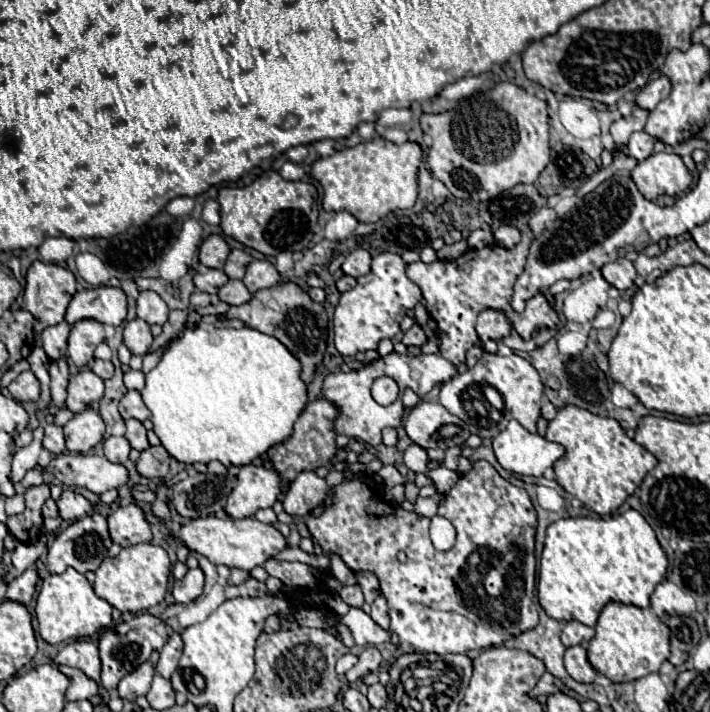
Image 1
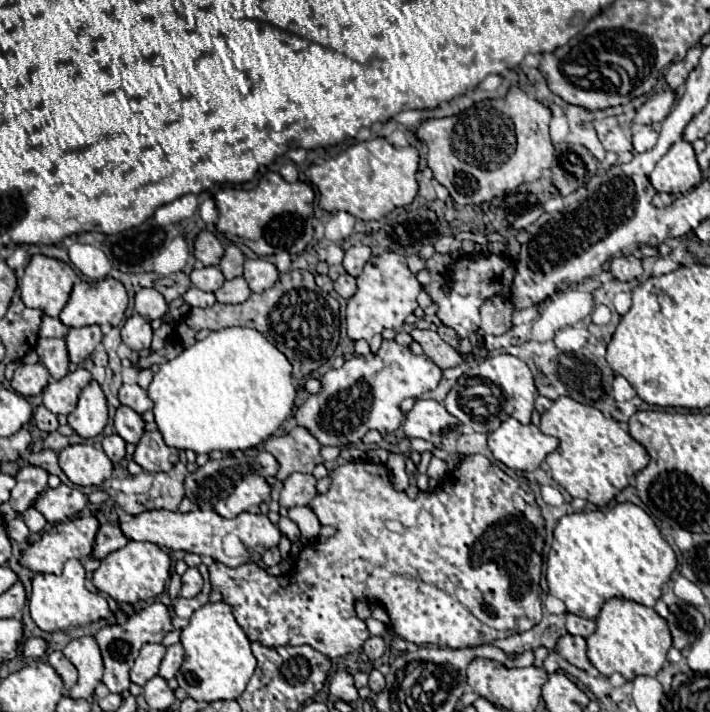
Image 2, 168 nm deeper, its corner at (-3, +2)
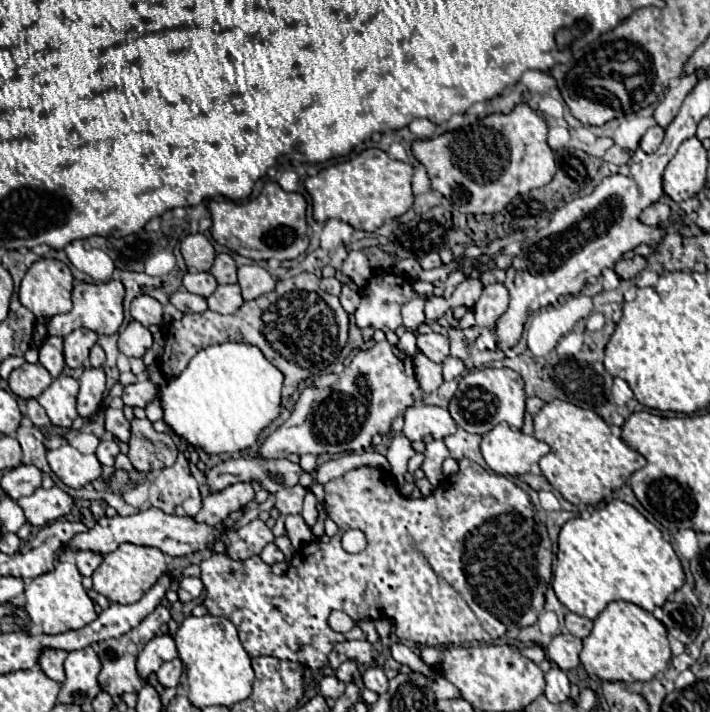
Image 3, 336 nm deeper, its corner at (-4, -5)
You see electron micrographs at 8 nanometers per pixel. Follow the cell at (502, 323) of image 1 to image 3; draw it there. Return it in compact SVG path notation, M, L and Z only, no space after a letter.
M490 284L484 288L480 300L474 304L476 324L494 328L496 320L506 312L508 308L508 290L504 284Z

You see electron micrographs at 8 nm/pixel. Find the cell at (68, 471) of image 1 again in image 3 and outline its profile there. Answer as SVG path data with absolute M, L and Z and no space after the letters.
M70 444L48 450L46 458L52 472L70 488L82 488L102 474L100 462L94 454L80 454Z

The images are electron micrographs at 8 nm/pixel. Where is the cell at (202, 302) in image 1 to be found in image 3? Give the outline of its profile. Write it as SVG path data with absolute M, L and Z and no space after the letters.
M184 288L170 294L170 304L174 304L184 314L186 312L204 312L204 310L208 310L208 304L206 304L206 300L202 296L192 294L192 292L184 290Z

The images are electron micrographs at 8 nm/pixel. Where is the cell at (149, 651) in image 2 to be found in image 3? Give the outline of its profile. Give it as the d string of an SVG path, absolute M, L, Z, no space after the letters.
M160 634L152 638L138 656L138 674L146 680L148 674L156 672L164 662L176 658L176 644L170 634Z

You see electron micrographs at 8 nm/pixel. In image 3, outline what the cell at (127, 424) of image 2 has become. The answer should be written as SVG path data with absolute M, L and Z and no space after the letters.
M106 408L106 412L104 412L104 424L106 424L106 430L110 434L114 434L116 438L120 438L122 442L130 440L130 422L124 418L122 410Z

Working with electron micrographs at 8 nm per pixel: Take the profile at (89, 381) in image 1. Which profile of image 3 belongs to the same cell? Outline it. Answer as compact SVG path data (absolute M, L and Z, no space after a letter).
M60 374L52 384L40 394L38 402L46 410L50 422L58 428L70 428L76 412L76 394L78 394L78 382L70 376Z

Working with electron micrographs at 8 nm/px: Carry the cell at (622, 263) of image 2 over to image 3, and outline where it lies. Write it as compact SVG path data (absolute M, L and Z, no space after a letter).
M634 256L632 260L620 260L620 262L614 266L614 270L616 270L616 274L618 274L620 278L628 280L628 278L634 278L636 274L640 274L640 272L644 270L644 266L646 266L646 258Z

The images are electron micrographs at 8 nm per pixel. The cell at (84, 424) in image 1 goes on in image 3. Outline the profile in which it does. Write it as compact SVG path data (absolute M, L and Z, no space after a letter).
M84 368L80 376L80 392L78 392L78 414L82 418L94 418L98 404L104 398L106 390L106 374L102 368Z

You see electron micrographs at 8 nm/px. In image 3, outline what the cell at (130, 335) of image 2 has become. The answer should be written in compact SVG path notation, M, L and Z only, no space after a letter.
M130 322L126 326L124 332L120 332L120 340L118 340L118 348L122 354L126 356L134 356L134 358L142 358L146 354L146 350L152 346L152 334L146 326L142 326L140 322Z

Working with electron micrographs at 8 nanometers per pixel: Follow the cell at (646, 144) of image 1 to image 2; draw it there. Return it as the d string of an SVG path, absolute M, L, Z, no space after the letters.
M637 127L635 133L633 133L633 147L637 153L645 153L645 151L651 151L657 143L657 137L659 133L653 129L653 127Z

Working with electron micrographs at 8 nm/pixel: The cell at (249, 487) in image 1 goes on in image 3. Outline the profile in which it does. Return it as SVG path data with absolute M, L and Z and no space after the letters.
M238 482L236 486L226 486L216 494L210 492L208 496L204 496L202 508L194 516L194 520L208 526L218 526L230 512L240 510L250 502L254 502L254 488L246 482Z

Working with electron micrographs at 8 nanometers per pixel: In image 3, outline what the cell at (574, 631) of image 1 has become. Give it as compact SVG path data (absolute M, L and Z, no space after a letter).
M566 612L566 628L568 628L570 634L574 634L578 638L586 638L592 630L592 620L578 616L574 612Z

